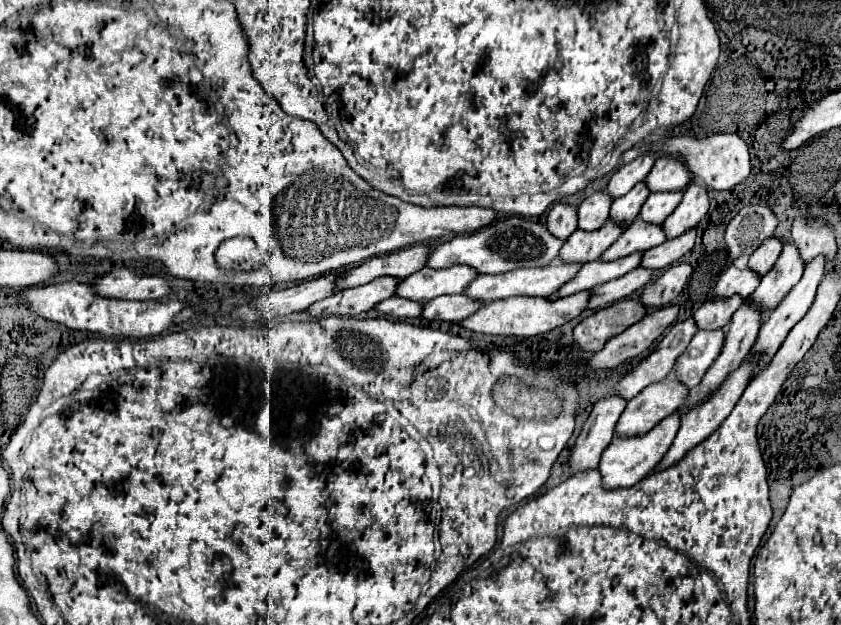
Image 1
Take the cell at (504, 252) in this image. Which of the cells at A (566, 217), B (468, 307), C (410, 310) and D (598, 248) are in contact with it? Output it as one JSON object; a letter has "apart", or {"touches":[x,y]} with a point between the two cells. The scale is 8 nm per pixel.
{"A":{"touches":[551,233]},"B":"apart","C":"apart","D":{"touches":[560,250]}}

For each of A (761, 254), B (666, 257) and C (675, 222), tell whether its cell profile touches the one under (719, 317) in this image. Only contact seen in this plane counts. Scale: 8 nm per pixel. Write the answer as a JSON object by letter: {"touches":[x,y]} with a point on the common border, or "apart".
{"A":"apart","B":"apart","C":"apart"}

